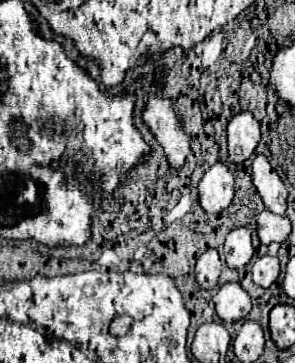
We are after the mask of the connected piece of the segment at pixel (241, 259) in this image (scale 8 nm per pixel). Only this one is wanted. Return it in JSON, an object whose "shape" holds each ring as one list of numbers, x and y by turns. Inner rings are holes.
{"shape":[[234,228,226,236,224,242,224,260,230,268,244,268,254,254,250,230,248,228]]}

